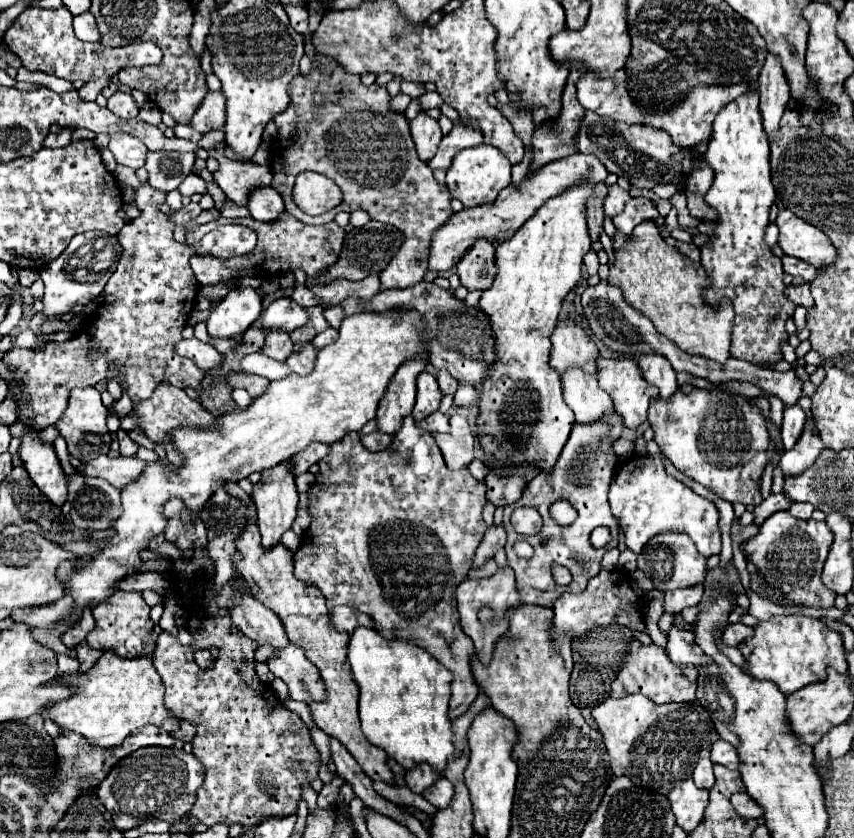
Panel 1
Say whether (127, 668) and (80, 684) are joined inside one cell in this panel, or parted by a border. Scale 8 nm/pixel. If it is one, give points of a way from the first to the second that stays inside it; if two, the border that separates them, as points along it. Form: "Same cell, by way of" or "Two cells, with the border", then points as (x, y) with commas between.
Same cell, by way of (85, 686)

